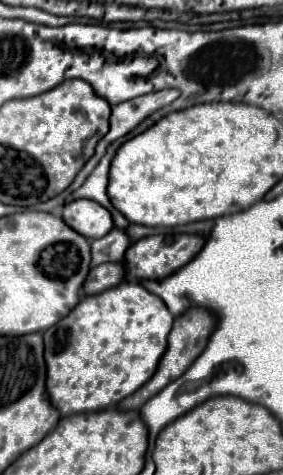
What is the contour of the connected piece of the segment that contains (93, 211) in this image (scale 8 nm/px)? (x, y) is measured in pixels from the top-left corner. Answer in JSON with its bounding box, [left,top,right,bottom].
[63,200,113,240]

